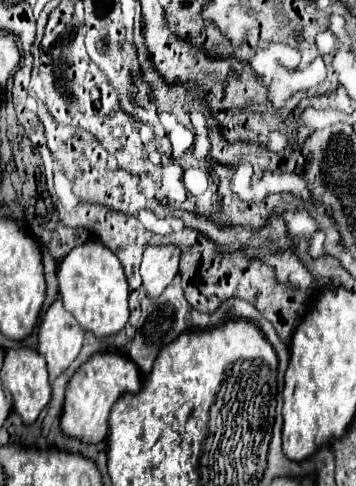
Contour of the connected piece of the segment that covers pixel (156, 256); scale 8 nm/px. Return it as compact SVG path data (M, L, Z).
M152 246L144 250L140 274L142 288L148 298L158 298L164 288L174 280L180 262L180 248L176 246Z

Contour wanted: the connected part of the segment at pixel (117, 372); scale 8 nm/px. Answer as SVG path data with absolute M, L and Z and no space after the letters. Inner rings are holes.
M94 354L86 364L78 368L78 372L72 376L66 400L64 400L64 412L62 412L62 432L70 438L78 438L84 444L98 444L106 440L108 436L108 414L112 404L122 394L136 394L142 388L142 376L132 360L120 354Z

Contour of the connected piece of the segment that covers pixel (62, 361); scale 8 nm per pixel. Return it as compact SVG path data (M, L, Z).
M56 300L44 314L38 332L38 352L48 362L50 378L60 376L78 358L82 342L84 330L76 324L74 316L64 310L62 302Z

